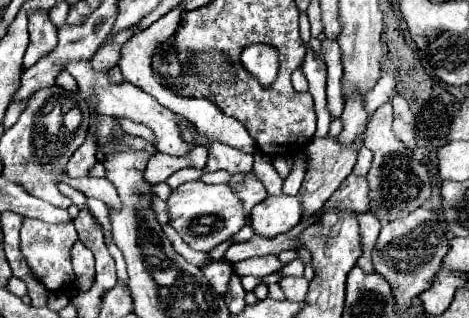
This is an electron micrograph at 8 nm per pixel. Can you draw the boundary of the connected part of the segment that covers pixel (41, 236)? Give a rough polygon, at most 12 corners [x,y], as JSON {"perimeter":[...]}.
{"perimeter":[[24,219],[20,251],[46,285],[74,281],[74,223]]}

